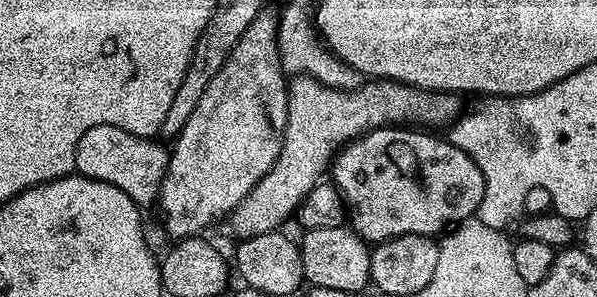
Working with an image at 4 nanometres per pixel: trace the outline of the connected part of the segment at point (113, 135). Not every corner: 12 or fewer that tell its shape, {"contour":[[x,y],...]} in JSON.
{"contour":[[88,128],[74,169],[153,207],[167,147],[124,128]]}

